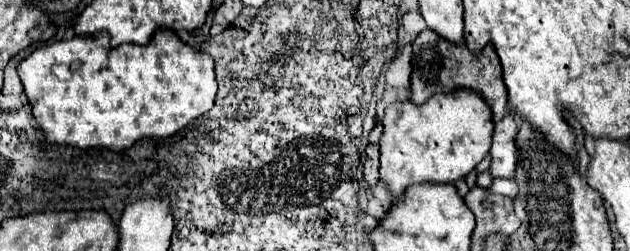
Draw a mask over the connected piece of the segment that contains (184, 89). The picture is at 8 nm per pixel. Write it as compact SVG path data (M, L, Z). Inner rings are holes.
M159 30L151 44L147 46L139 46L139 44L119 44L117 48L111 48L109 46L109 36L107 34L95 34L95 36L75 36L71 40L65 40L65 42L57 42L57 44L51 44L51 46L43 46L43 48L37 48L33 54L29 54L19 66L17 66L17 72L19 72L19 78L23 82L23 88L25 88L25 94L29 98L29 104L31 104L31 110L33 110L33 118L39 126L39 130L43 132L45 136L45 142L49 144L69 144L69 146L75 146L75 148L93 148L93 146L101 146L101 148L107 148L107 150L113 150L113 152L119 152L119 150L125 150L125 148L131 148L137 140L141 140L143 136L145 138L169 138L173 134L177 134L179 130L183 130L189 122L193 122L195 118L199 118L201 114L209 112L213 108L213 100L215 100L215 94L217 94L217 82L215 82L215 72L213 72L213 58L205 52L197 52L193 50L191 46L183 44L175 32L169 32L169 30ZM55 64L67 64L69 70L71 70L71 78L69 80L59 80L55 74L53 74L53 66Z

